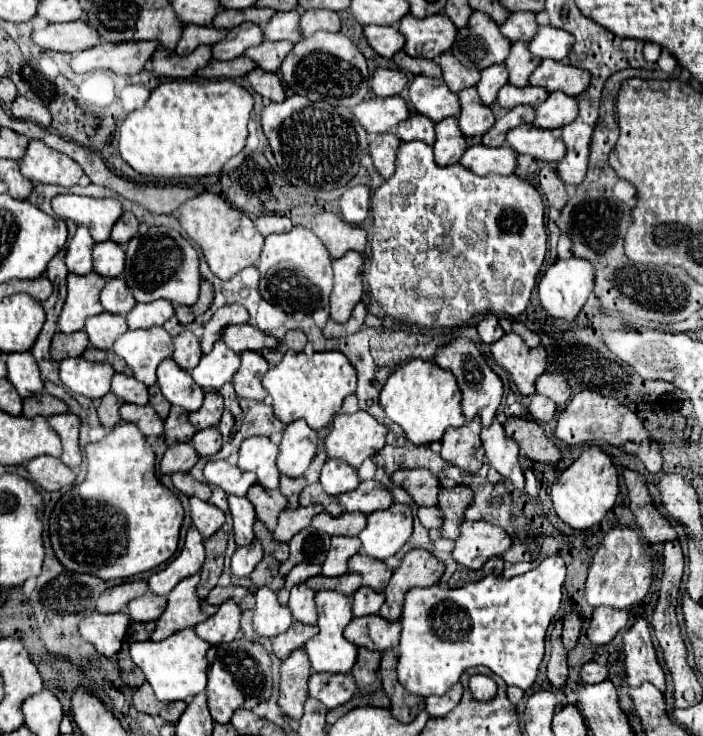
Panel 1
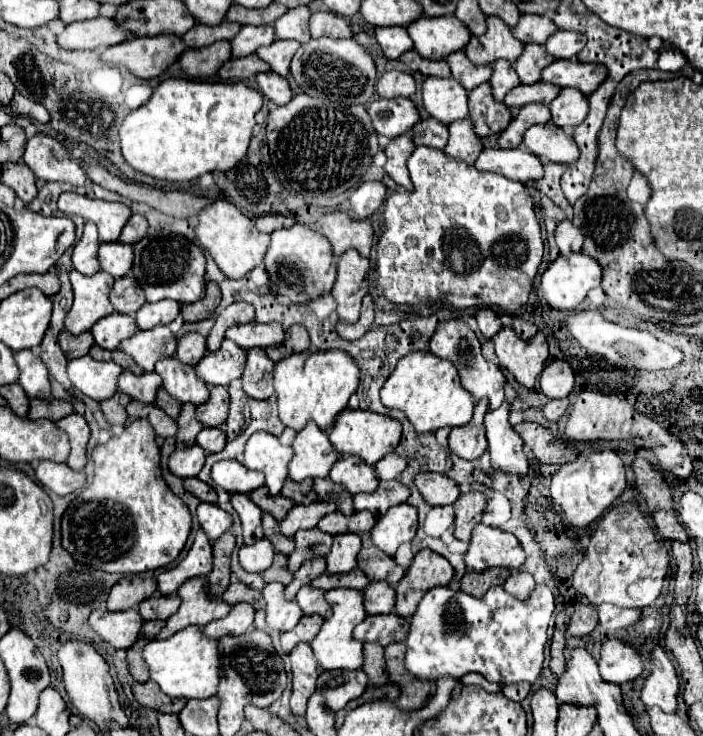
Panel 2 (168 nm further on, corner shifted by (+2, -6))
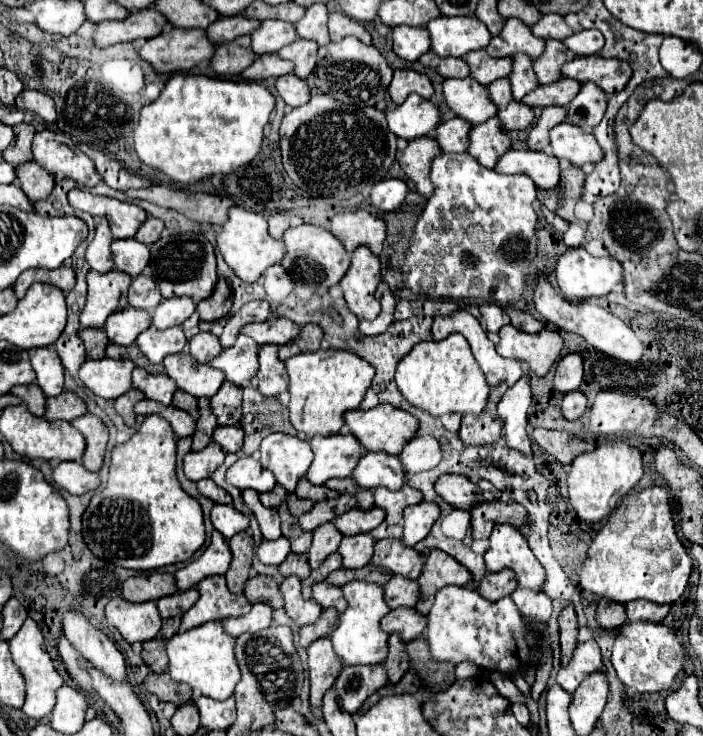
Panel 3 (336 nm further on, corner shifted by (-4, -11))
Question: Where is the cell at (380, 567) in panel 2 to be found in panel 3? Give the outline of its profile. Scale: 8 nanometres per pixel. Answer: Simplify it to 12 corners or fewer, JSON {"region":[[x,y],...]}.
{"region":[[397,538],[375,544],[373,562],[417,580],[423,556]]}

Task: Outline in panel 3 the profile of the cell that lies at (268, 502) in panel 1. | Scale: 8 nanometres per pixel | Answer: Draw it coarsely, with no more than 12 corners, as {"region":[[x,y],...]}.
{"region":[[289,494],[287,504],[293,516],[301,516],[313,508],[311,500]]}

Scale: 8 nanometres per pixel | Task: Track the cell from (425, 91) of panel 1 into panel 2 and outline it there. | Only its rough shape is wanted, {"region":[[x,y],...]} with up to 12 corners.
{"region":[[451,77],[423,81],[423,107],[449,125],[467,117],[467,91]]}

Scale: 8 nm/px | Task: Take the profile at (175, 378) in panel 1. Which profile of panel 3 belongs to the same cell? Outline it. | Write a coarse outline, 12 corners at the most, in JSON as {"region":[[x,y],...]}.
{"region":[[189,352],[163,360],[165,374],[195,398],[215,396],[221,370]]}

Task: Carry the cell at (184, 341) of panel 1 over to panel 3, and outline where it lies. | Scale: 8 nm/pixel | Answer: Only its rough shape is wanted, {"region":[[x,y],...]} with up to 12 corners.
{"region":[[199,332],[189,350],[209,364],[223,348],[215,334]]}

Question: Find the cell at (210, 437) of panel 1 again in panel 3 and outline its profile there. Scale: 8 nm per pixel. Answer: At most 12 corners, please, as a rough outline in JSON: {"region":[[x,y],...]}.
{"region":[[219,426],[213,442],[225,452],[239,452],[243,446],[243,428]]}

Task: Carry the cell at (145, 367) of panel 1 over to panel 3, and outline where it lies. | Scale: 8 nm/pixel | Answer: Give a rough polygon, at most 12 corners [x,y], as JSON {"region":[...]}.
{"region":[[151,326],[137,346],[153,364],[183,352],[187,338],[181,326]]}

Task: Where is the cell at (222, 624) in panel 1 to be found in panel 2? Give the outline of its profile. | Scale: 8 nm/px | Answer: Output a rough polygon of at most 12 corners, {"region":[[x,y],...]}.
{"region":[[247,603],[223,619],[207,623],[203,635],[243,635],[253,629],[255,611]]}

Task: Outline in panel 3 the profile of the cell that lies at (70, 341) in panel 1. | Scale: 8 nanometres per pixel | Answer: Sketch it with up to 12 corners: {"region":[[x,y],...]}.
{"region":[[81,328],[87,356],[99,360],[109,344],[103,328]]}

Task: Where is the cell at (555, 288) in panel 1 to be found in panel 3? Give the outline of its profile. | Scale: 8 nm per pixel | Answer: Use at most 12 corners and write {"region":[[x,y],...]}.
{"region":[[569,248],[555,278],[571,302],[609,294],[623,280],[613,256]]}

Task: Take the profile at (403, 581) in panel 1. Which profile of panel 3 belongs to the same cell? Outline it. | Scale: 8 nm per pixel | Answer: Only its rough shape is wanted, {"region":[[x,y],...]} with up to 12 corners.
{"region":[[431,550],[419,576],[419,612],[449,584],[467,586],[471,572],[443,550]]}

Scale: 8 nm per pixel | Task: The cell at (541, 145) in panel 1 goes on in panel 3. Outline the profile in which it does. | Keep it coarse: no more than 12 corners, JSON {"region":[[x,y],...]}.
{"region":[[567,122],[551,130],[551,150],[573,166],[603,160],[595,136]]}

